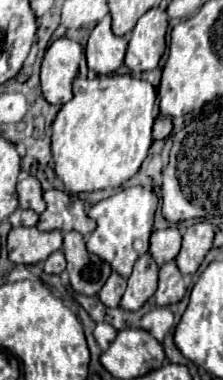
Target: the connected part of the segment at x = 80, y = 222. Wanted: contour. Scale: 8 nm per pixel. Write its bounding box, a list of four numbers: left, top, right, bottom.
[38,189,96,235]

